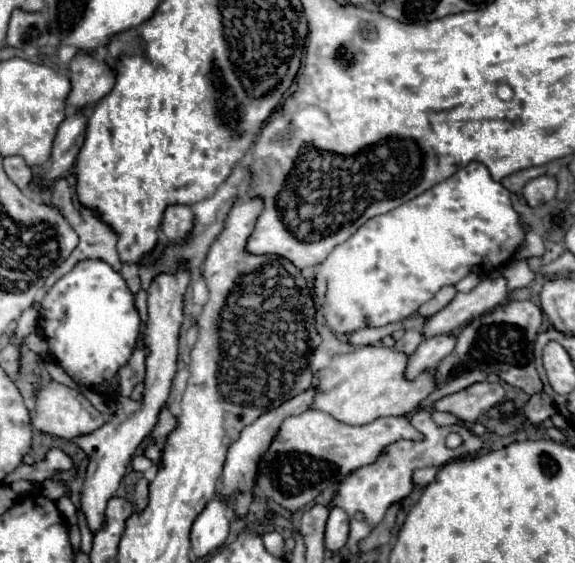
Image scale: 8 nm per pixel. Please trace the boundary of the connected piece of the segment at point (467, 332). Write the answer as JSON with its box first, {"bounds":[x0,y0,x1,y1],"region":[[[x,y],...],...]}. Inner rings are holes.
{"bounds":[420,301,542,409],"region":[[[512,301],[496,307],[486,315],[480,315],[478,319],[472,319],[458,333],[456,347],[450,353],[450,357],[442,359],[442,363],[438,363],[438,367],[434,369],[436,389],[420,403],[420,407],[432,409],[434,401],[450,393],[462,391],[472,383],[486,381],[488,373],[498,373],[500,379],[504,379],[508,385],[514,385],[526,391],[528,395],[534,395],[534,391],[542,391],[542,381],[536,373],[532,353],[540,325],[542,325],[542,311],[532,301]]]}

